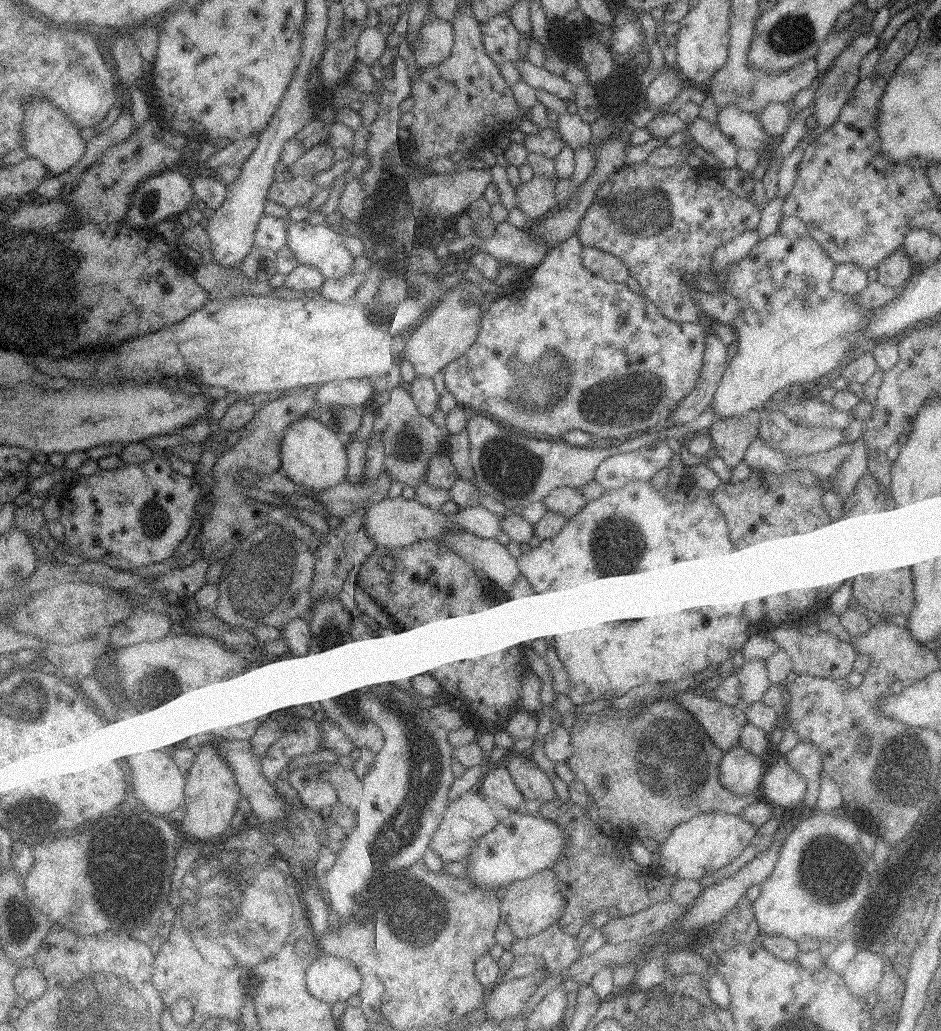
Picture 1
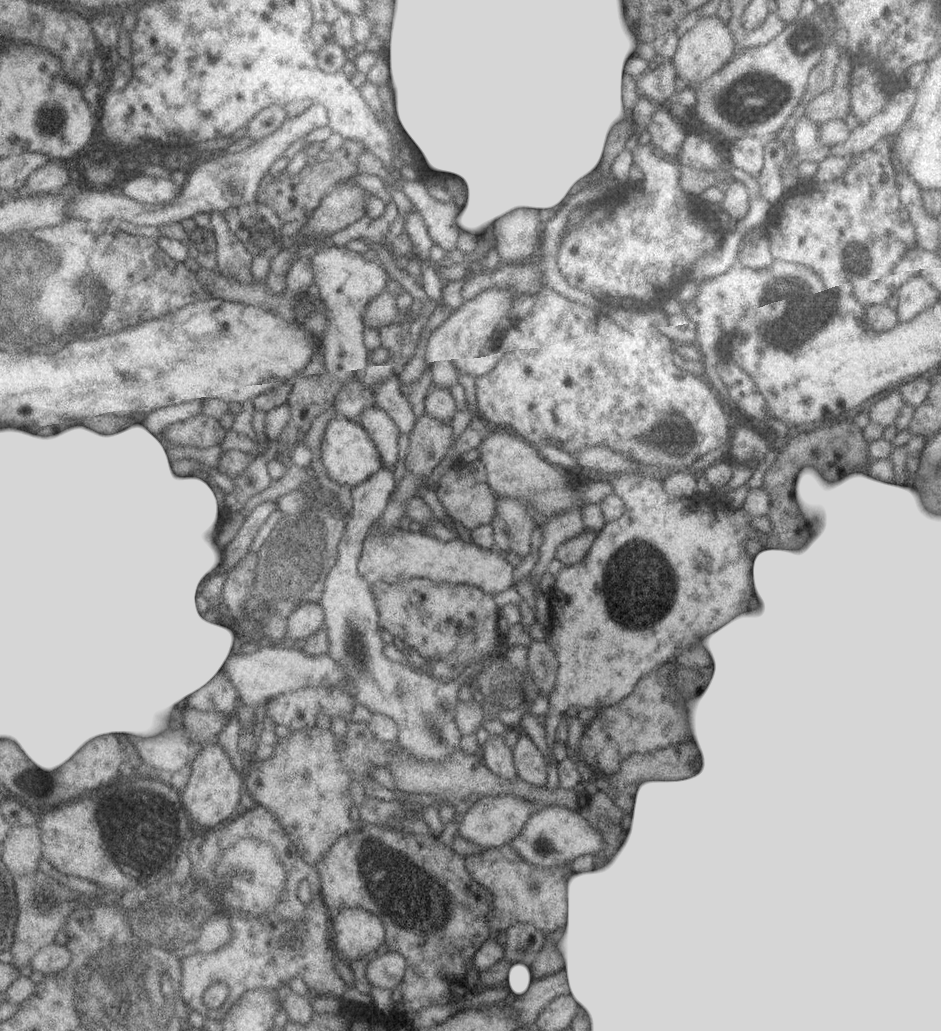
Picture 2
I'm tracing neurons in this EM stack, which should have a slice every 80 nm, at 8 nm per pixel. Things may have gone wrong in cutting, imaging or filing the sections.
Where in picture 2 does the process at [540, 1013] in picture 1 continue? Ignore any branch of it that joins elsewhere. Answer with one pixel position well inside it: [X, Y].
[561, 1015]

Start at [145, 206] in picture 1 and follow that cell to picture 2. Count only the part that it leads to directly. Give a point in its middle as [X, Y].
[153, 190]

